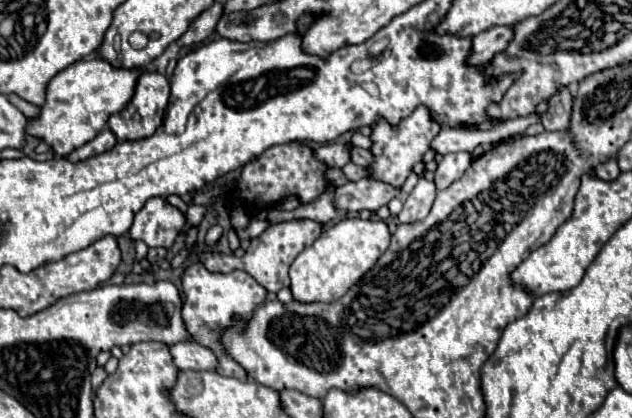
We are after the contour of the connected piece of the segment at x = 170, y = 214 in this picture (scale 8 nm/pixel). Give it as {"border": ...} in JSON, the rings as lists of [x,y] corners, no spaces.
{"border":[[[163,197],[149,199],[143,209],[135,215],[129,235],[137,241],[141,239],[147,247],[171,247],[177,233],[183,229],[185,217],[177,207],[173,207]]]}

